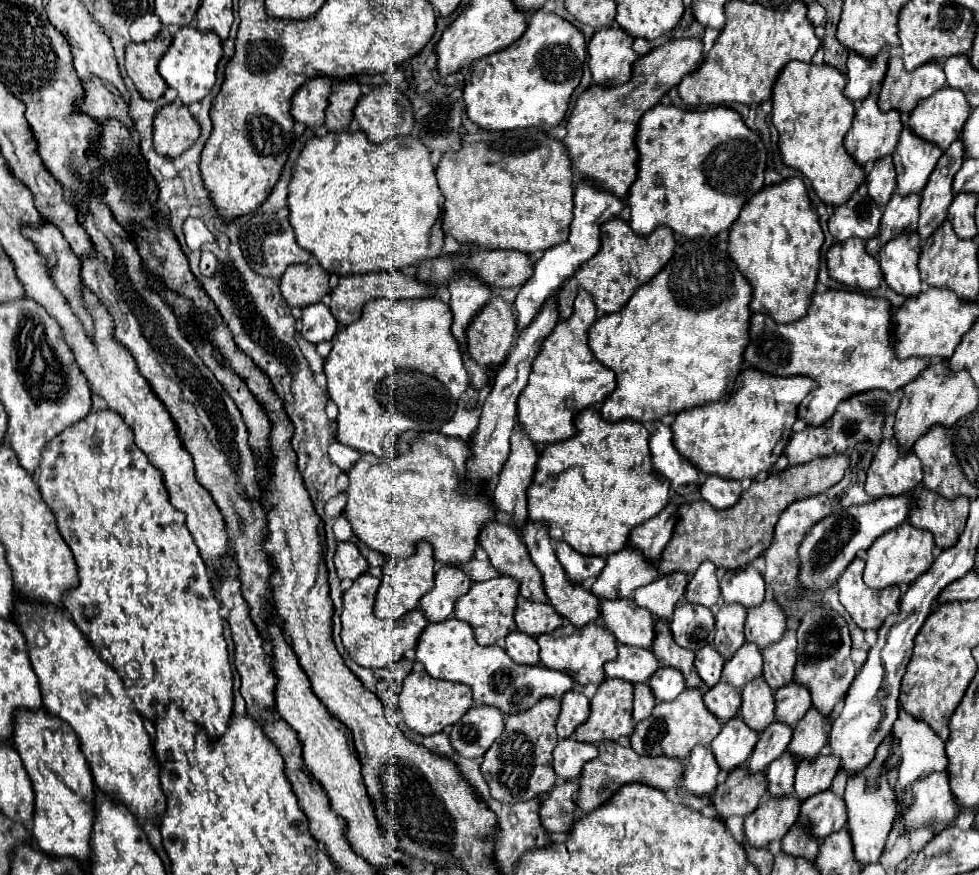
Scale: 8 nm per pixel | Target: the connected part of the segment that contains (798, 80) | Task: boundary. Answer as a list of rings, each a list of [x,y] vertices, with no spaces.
[[[791,62],[779,74],[773,86],[771,122],[779,132],[779,150],[783,162],[809,178],[815,194],[829,206],[847,202],[847,196],[865,182],[865,172],[843,148],[843,136],[851,128],[853,104],[843,96],[845,76],[829,66]]]

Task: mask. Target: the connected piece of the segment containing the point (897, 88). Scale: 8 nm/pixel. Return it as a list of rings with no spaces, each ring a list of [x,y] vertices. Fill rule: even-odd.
[[[893,50],[889,58],[889,70],[879,92],[879,110],[911,112],[921,100],[941,90],[946,84],[941,64],[924,64],[919,72],[907,72],[901,60],[901,52]]]

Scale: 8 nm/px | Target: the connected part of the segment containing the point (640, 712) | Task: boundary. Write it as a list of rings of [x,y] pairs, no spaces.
[[[635,684],[635,700],[633,700],[633,722],[641,722],[647,716],[651,716],[655,708],[653,692],[647,684]]]

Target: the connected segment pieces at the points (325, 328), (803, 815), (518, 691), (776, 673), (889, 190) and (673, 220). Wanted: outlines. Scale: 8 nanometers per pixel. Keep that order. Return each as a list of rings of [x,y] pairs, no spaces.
[[[315,302],[311,306],[305,306],[301,310],[301,338],[305,338],[307,342],[323,342],[323,340],[331,340],[333,334],[337,332],[337,322],[331,316],[329,308],[321,302]]]
[[[825,790],[803,800],[797,822],[807,826],[811,836],[817,840],[827,838],[833,832],[839,832],[847,822],[843,798],[835,796],[831,790]]]
[[[457,618],[427,624],[417,640],[415,654],[433,678],[467,684],[473,690],[475,704],[495,706],[505,714],[517,714],[537,704],[543,696],[561,698],[563,692],[577,688],[569,676],[563,676],[563,672],[555,672],[545,666],[519,666],[503,652],[501,646],[479,646],[473,638],[471,626]]]
[[[787,630],[779,644],[771,648],[763,648],[763,678],[771,686],[771,690],[779,690],[793,682],[793,670],[797,662],[797,638],[795,630]]]
[[[885,156],[883,160],[877,160],[873,170],[867,176],[867,188],[869,188],[869,196],[875,200],[875,204],[879,206],[879,210],[885,208],[887,200],[891,200],[893,192],[895,192],[895,168],[891,162],[891,156]]]
[[[657,104],[641,116],[635,144],[639,150],[637,178],[629,188],[627,204],[631,208],[629,224],[639,236],[649,236],[657,226],[669,226],[673,232],[685,238],[715,236],[723,230],[729,230],[731,224],[737,220],[743,204],[765,186],[765,148],[759,136],[745,126],[743,118],[727,106],[681,110],[675,106]]]

